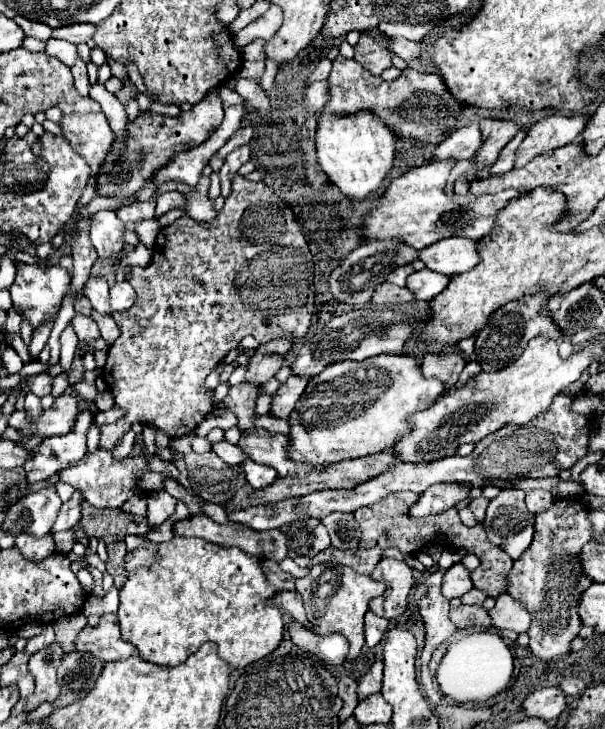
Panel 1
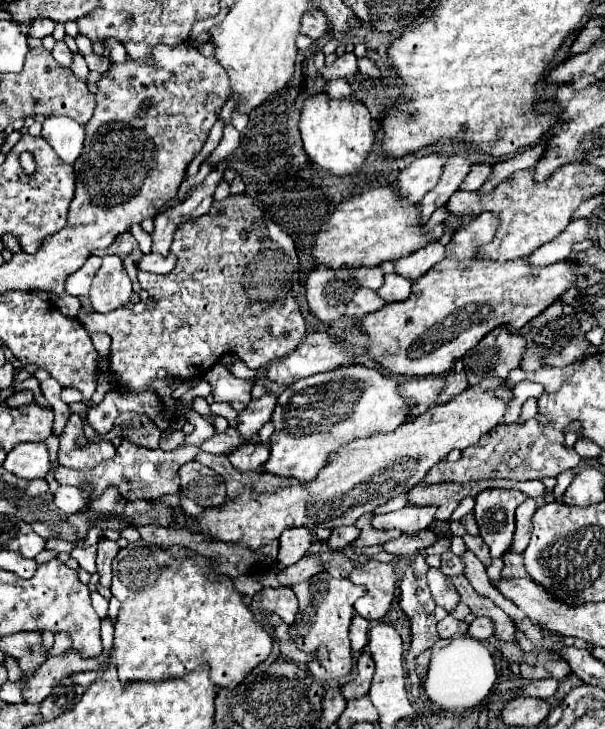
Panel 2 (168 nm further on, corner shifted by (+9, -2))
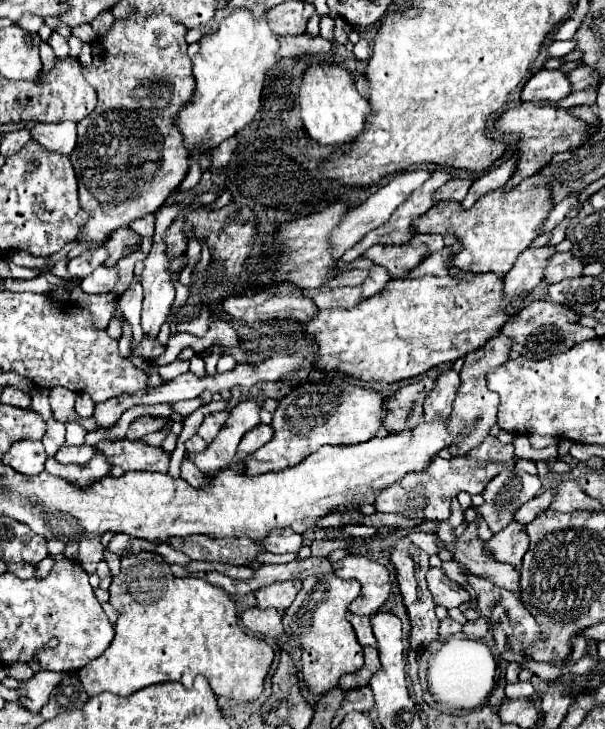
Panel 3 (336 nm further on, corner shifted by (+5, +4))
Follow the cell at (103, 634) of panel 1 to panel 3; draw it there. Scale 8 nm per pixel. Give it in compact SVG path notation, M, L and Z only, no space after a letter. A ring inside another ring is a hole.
M39 670L35 672L35 676L27 682L17 682L17 684L11 684L9 678L3 680L5 686L9 688L19 688L19 702L25 704L25 708L29 708L31 712L39 712L47 700L49 700L49 694L53 692L53 688L63 680L71 676L69 672L51 672L51 670Z

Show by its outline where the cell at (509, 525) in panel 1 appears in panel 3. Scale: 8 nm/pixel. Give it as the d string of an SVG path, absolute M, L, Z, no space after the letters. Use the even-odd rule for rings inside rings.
M501 472L501 476L495 476L485 492L483 492L483 506L477 508L477 512L485 518L489 524L489 530L493 534L507 528L507 524L513 522L515 512L531 498L535 498L541 492L541 480L539 476L531 476L527 472Z

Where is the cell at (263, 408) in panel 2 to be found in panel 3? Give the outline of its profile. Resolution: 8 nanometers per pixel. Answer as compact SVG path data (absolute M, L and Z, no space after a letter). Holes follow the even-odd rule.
M255 400L239 402L231 410L231 418L227 420L227 424L217 434L217 440L213 440L213 444L209 444L209 448L205 452L189 454L189 458L203 472L215 472L215 470L227 468L235 456L235 450L237 450L237 444L241 442L241 438L261 422L259 412L261 412L261 408Z

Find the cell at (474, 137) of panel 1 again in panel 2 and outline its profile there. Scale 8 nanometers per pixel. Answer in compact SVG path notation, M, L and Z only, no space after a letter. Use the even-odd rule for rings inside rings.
M431 154L417 158L399 174L395 182L397 190L401 190L401 194L405 194L409 202L419 202L439 182L445 160L447 160L445 154Z

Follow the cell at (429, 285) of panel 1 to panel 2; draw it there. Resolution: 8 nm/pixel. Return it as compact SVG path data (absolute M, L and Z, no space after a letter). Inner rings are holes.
M385 274L385 282L383 282L381 290L377 290L377 294L381 298L385 298L385 302L405 300L411 294L411 280L403 278L399 274Z

